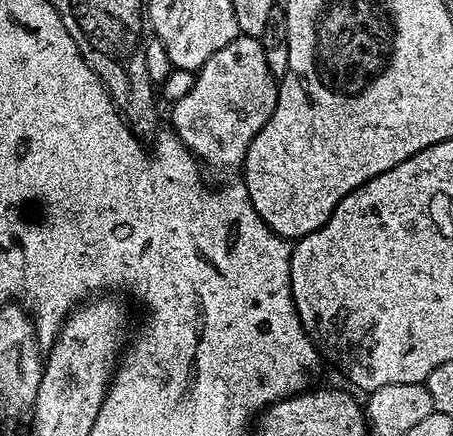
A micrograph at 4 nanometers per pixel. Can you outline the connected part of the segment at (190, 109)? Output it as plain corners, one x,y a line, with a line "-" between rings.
239,35
239,37
237,37
236,39
232,39
232,43
228,43
228,47
220,47
220,51
216,51
216,55
212,55
212,59
208,59
208,63
204,63
202,65
201,69
197,70
197,77
195,79
195,83
193,84
192,89
189,91
188,95
184,95
182,98
180,98
179,101
175,102
172,105
172,111
174,111
174,114
171,115
170,121
172,124
174,124
174,125
171,125
173,132
178,134
178,138
180,138
180,140
186,144
187,149
189,149
190,152
194,154
195,158
197,158
197,160
199,162
201,162
201,164
203,166
211,165
211,167
214,169
230,169
233,167
233,165
241,166
243,164
243,162
245,162
246,149
252,143
252,139
256,139
256,135
264,127
264,123
268,123
268,119
272,115
272,111
276,111
276,99
278,98
279,82
276,80
276,73
275,73
275,77
274,77
273,71
270,70
270,61
268,58
266,58
266,49
264,46
262,46
262,44
263,44
263,42
261,40
259,40
259,38
244,37
244,36

